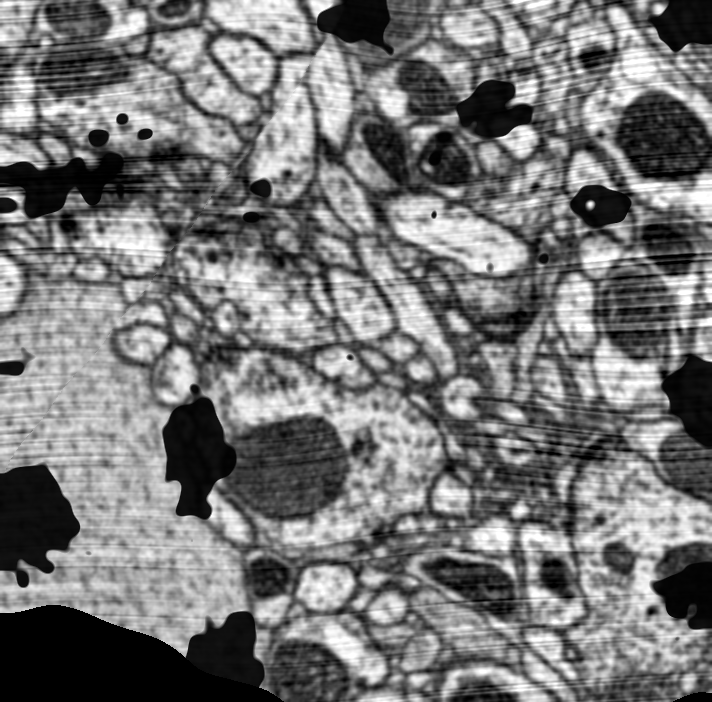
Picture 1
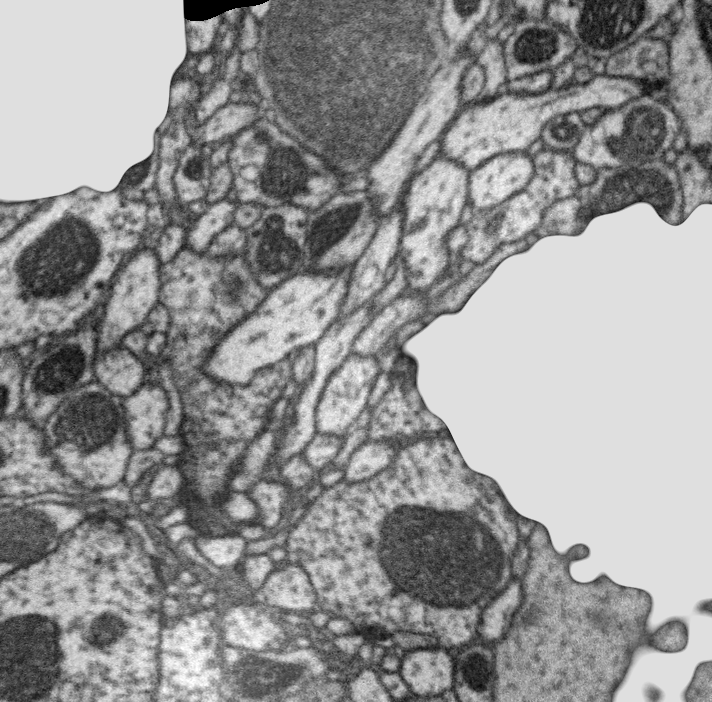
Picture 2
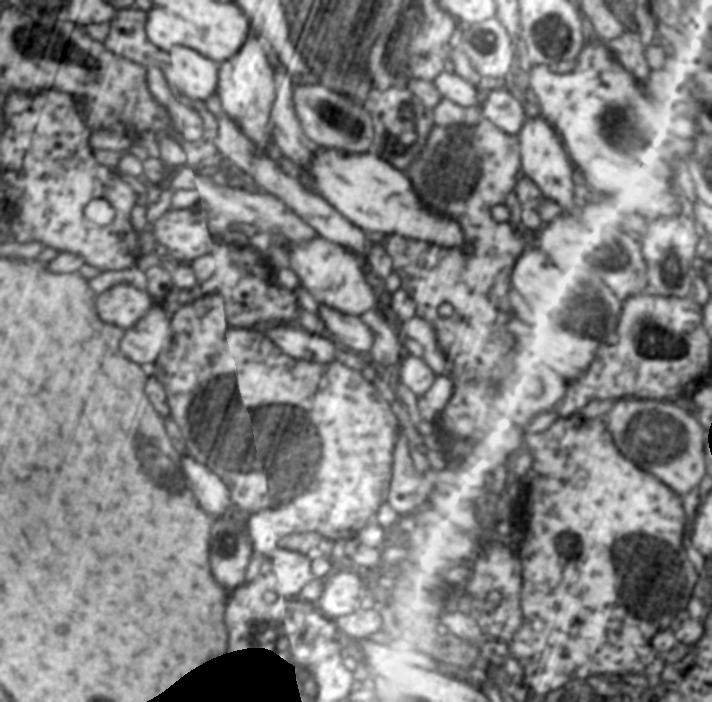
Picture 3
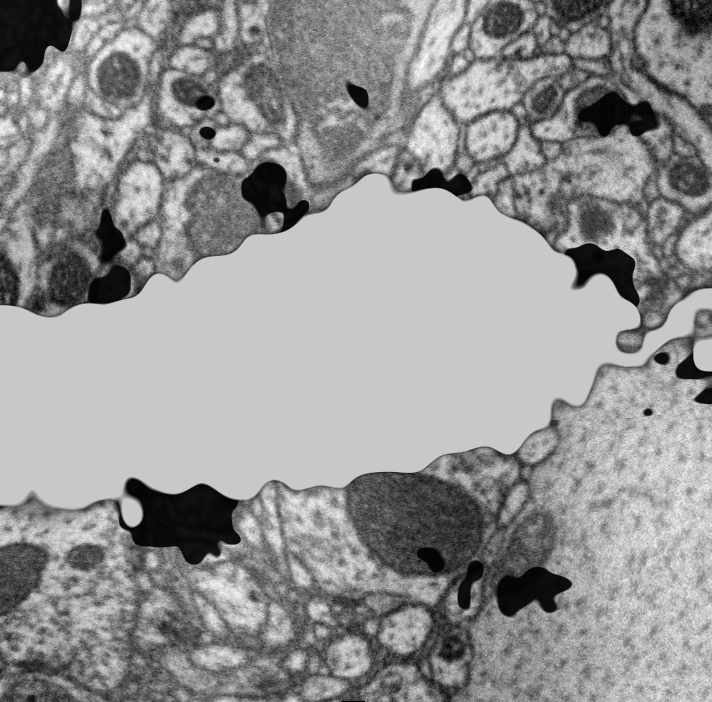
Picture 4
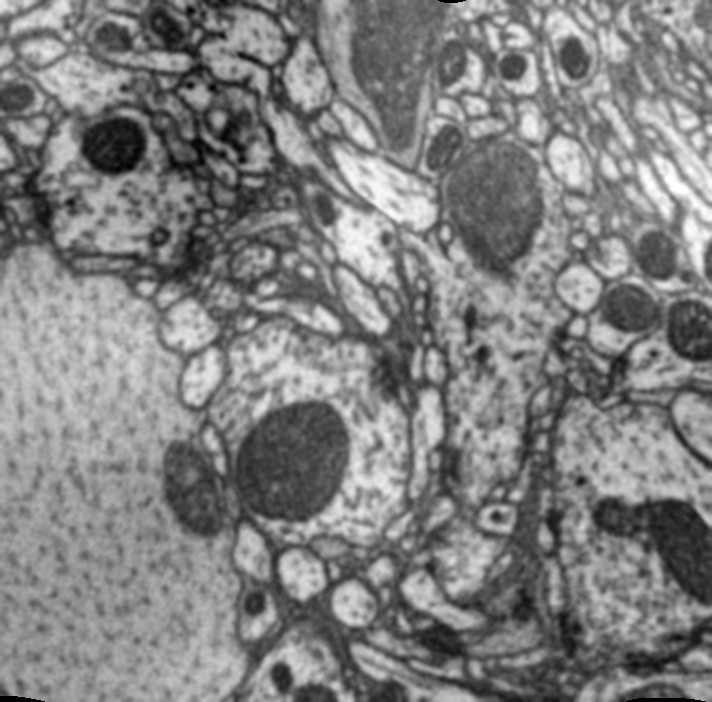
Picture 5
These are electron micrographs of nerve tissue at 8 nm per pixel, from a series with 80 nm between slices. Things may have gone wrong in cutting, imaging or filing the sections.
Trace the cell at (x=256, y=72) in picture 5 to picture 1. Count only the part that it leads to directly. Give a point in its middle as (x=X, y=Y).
(x=253, y=68)

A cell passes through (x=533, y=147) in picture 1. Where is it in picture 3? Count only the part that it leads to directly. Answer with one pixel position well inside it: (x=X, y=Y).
(x=464, y=94)

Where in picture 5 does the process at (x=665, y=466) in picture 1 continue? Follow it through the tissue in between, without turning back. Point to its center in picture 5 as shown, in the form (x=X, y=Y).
(x=708, y=423)

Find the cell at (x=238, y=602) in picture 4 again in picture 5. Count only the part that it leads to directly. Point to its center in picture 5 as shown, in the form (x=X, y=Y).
(x=501, y=205)

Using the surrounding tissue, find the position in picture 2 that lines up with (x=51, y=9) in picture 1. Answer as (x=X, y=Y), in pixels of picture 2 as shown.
(x=664, y=126)

